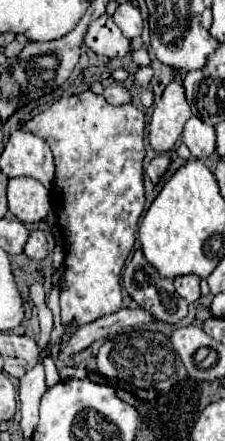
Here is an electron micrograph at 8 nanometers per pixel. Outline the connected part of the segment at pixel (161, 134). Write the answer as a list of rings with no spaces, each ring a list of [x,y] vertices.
[[[175,74],[169,86],[165,88],[161,100],[153,108],[153,116],[149,122],[151,146],[161,152],[173,150],[189,118],[191,118],[191,108],[185,100],[183,74]]]

